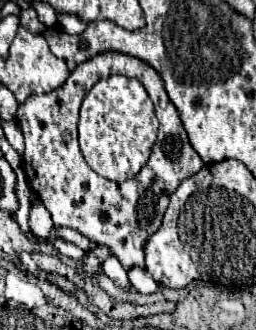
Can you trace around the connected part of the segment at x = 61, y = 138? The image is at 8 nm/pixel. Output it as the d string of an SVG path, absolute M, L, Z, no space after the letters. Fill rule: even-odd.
M114 50L102 52L86 60L86 64L80 64L68 76L62 88L40 96L34 94L24 104L20 104L16 112L16 122L26 142L26 150L22 154L23 169L27 173L33 192L52 214L54 224L74 228L86 238L90 238L92 242L108 246L110 252L122 262L126 270L132 266L144 268L144 242L146 242L146 236L158 230L162 214L166 212L166 206L168 206L168 198L170 198L168 194L174 192L184 178L194 176L204 166L202 158L188 142L180 114L164 90L162 76L150 64L130 54L122 54ZM114 72L122 72L124 76L134 76L142 80L150 100L156 106L156 116L160 120L158 140L152 148L150 160L142 166L138 176L124 182L114 182L98 176L86 164L78 146L80 104L86 92L100 78L106 78ZM140 200L146 202L146 210L148 210L146 218L142 218L140 214Z

